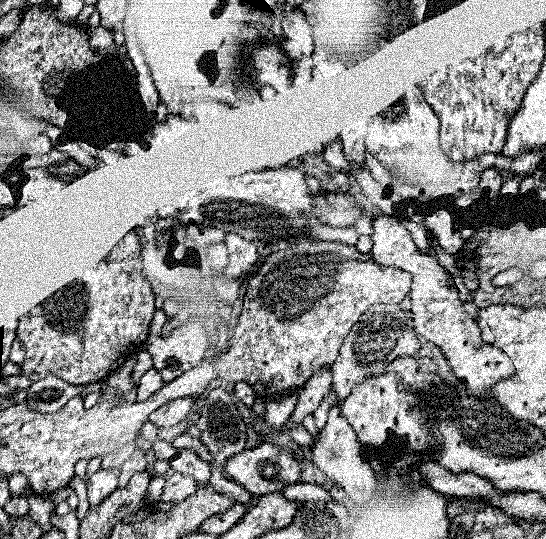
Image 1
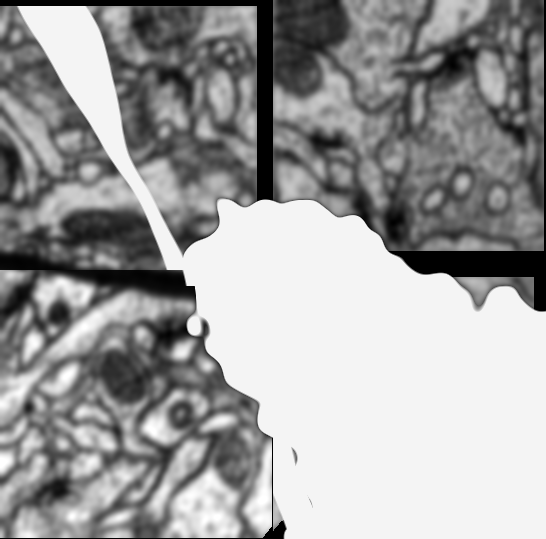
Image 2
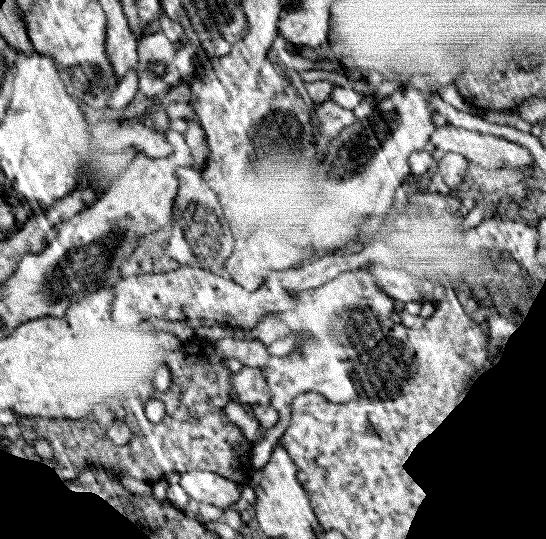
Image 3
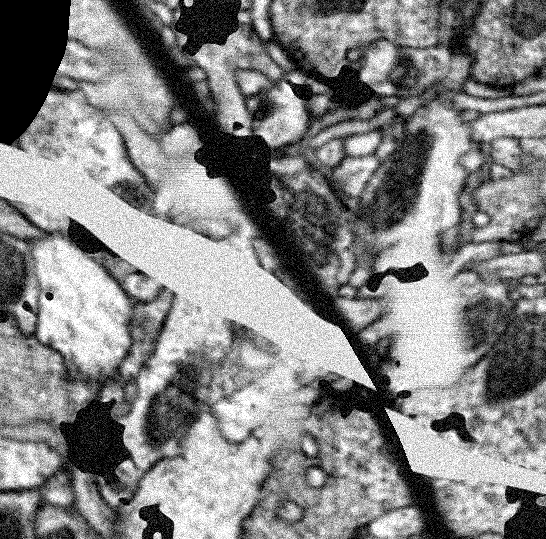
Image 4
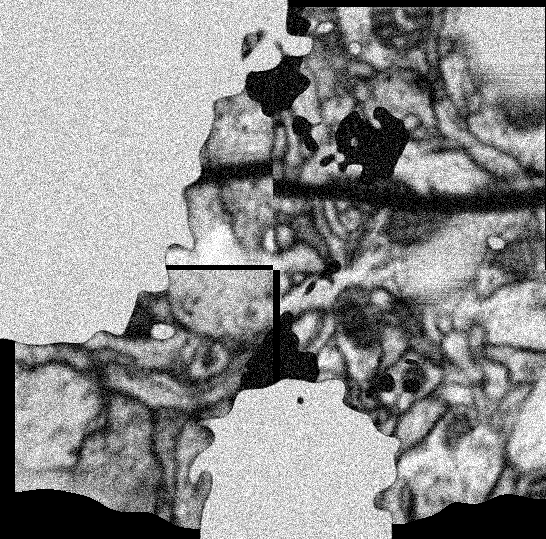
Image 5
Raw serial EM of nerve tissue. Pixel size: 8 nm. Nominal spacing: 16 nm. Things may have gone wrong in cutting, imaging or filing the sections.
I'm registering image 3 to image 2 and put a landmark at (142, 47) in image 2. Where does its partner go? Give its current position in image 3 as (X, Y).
(481, 246)

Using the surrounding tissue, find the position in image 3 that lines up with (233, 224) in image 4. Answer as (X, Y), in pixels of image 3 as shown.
(169, 147)

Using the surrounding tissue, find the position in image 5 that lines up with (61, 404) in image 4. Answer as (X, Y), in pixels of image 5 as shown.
(134, 429)

